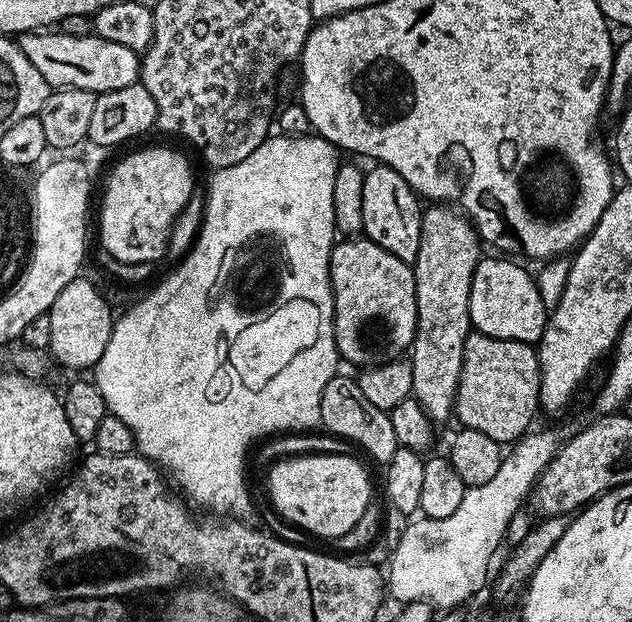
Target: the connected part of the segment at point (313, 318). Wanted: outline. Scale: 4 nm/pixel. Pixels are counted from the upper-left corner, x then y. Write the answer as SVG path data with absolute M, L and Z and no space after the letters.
M269 136L262 145L254 148L254 152L250 152L250 156L246 156L246 160L216 170L206 193L199 234L191 249L179 259L180 267L169 278L162 279L145 298L143 295L128 306L121 313L124 314L121 318L119 315L113 321L110 344L106 344L106 352L102 352L102 360L98 360L94 368L94 381L102 392L102 400L106 400L109 414L118 416L118 420L122 420L122 424L132 430L136 437L135 449L151 462L157 463L161 471L173 470L171 481L174 486L176 481L175 489L180 489L179 493L193 507L201 506L204 512L215 512L237 520L247 519L247 514L252 510L252 498L244 483L244 461L248 458L248 445L267 434L280 434L283 430L312 430L320 426L322 388L326 388L328 381L338 374L328 261L338 238L334 220L334 176L341 165L342 158L336 147L319 136Z

